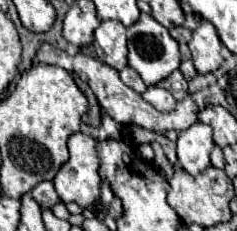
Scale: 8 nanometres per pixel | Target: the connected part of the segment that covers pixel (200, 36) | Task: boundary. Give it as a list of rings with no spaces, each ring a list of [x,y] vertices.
[[[201,21],[201,25],[193,31],[193,37],[189,41],[191,61],[199,75],[213,73],[221,63],[221,39],[217,35],[217,29],[209,21]]]

